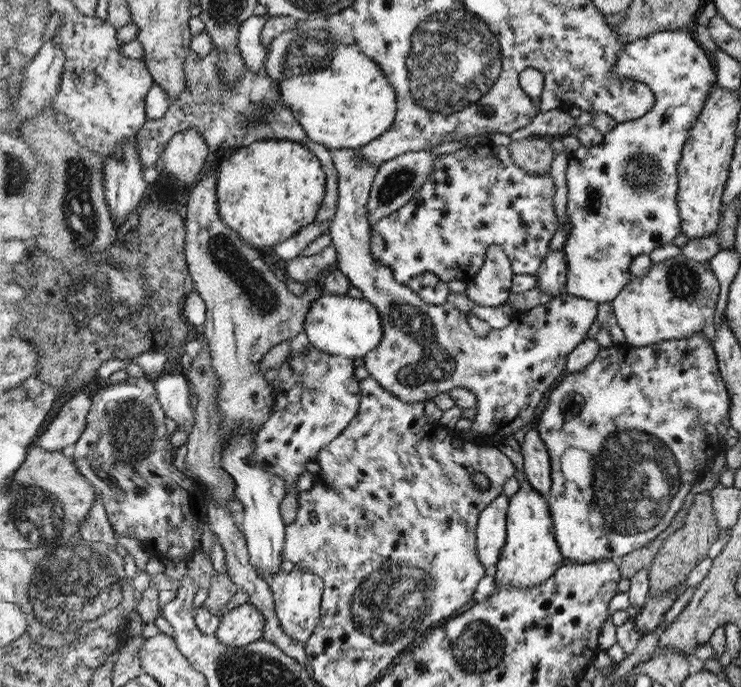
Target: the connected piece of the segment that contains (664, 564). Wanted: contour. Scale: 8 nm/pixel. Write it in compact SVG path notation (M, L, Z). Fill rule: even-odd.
M709 491L698 493L693 500L685 524L669 535L667 539L664 539L663 545L658 549L648 568L650 584L648 597L656 596L661 592L672 592L682 587L682 583L686 581L686 577L690 575L696 564L708 557L710 546L717 540L720 530L713 510L713 498Z

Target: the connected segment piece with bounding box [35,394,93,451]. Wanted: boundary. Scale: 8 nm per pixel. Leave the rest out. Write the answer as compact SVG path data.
M82 394L65 403L47 431L37 440L35 446L50 451L62 451L68 446L78 445L86 429L93 407L93 398Z

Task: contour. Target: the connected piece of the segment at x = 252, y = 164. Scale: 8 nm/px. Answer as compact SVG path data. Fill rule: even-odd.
M291 140L250 144L218 166L219 205L230 228L242 232L251 246L263 248L289 240L317 218L325 200L327 175L317 155Z

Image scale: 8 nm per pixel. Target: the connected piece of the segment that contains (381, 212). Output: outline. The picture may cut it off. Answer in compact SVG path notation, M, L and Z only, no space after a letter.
M422 150L418 152L406 152L386 163L382 163L377 169L376 178L373 180L368 200L369 223L377 224L382 218L400 210L413 198L416 192L429 178L429 174L436 170L436 160L432 153Z

